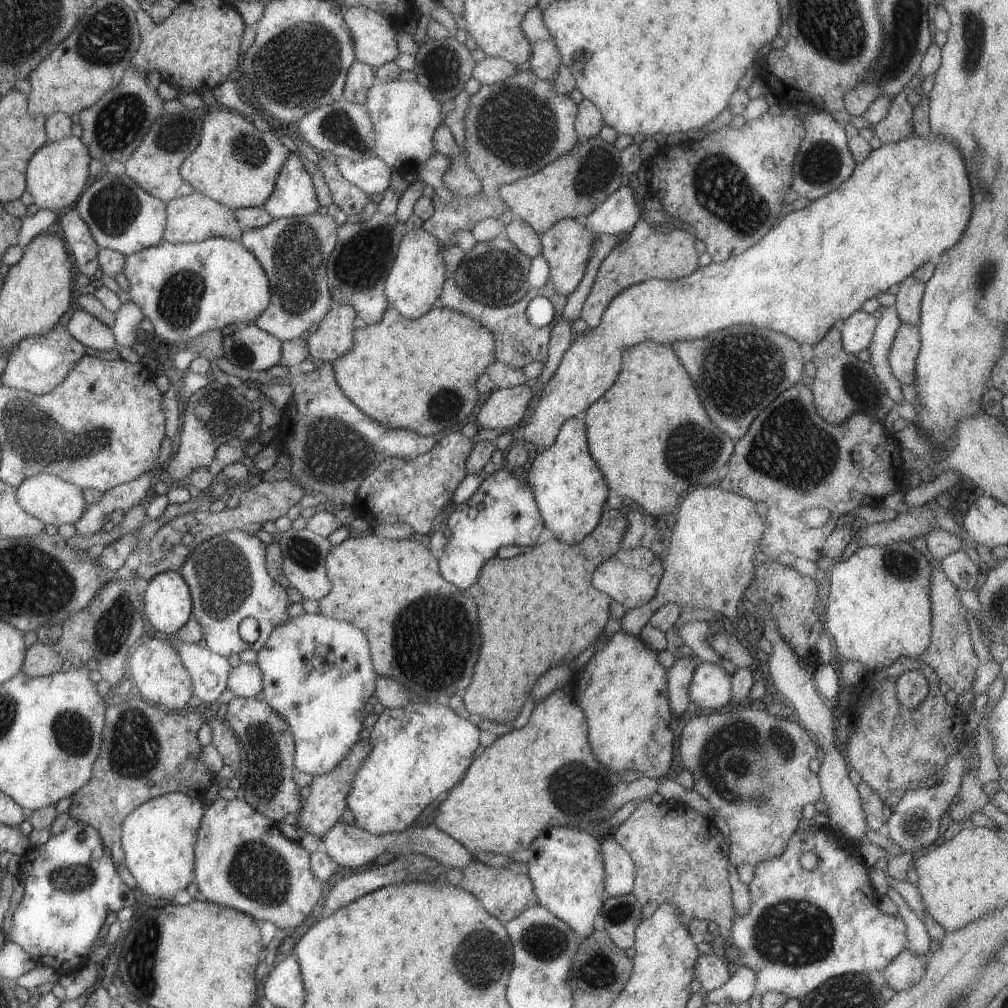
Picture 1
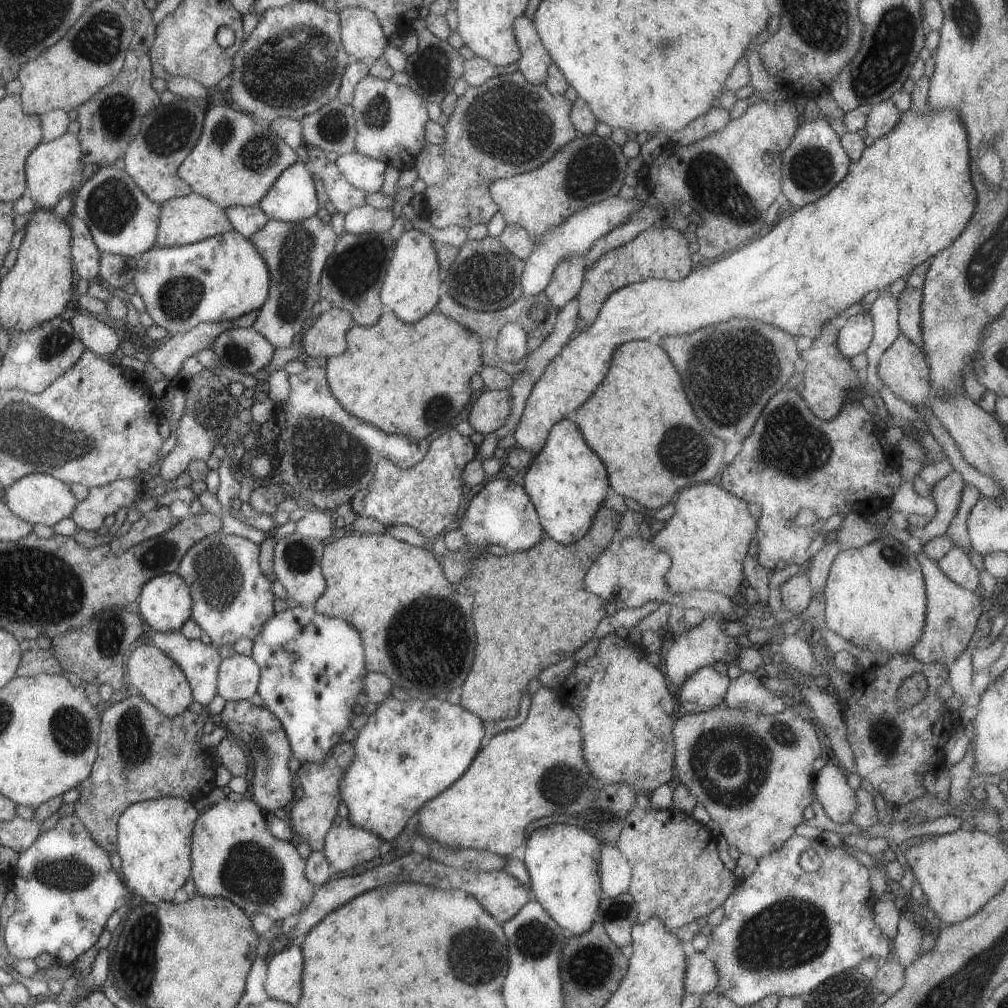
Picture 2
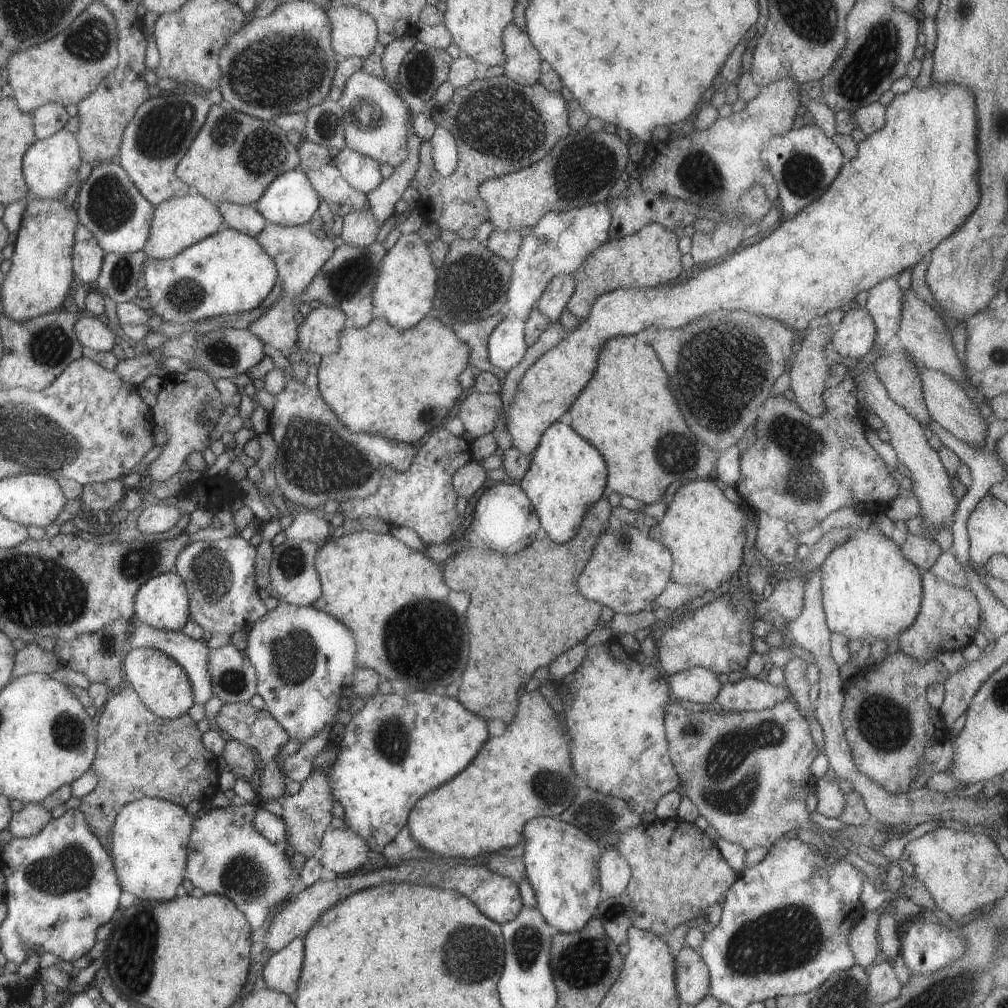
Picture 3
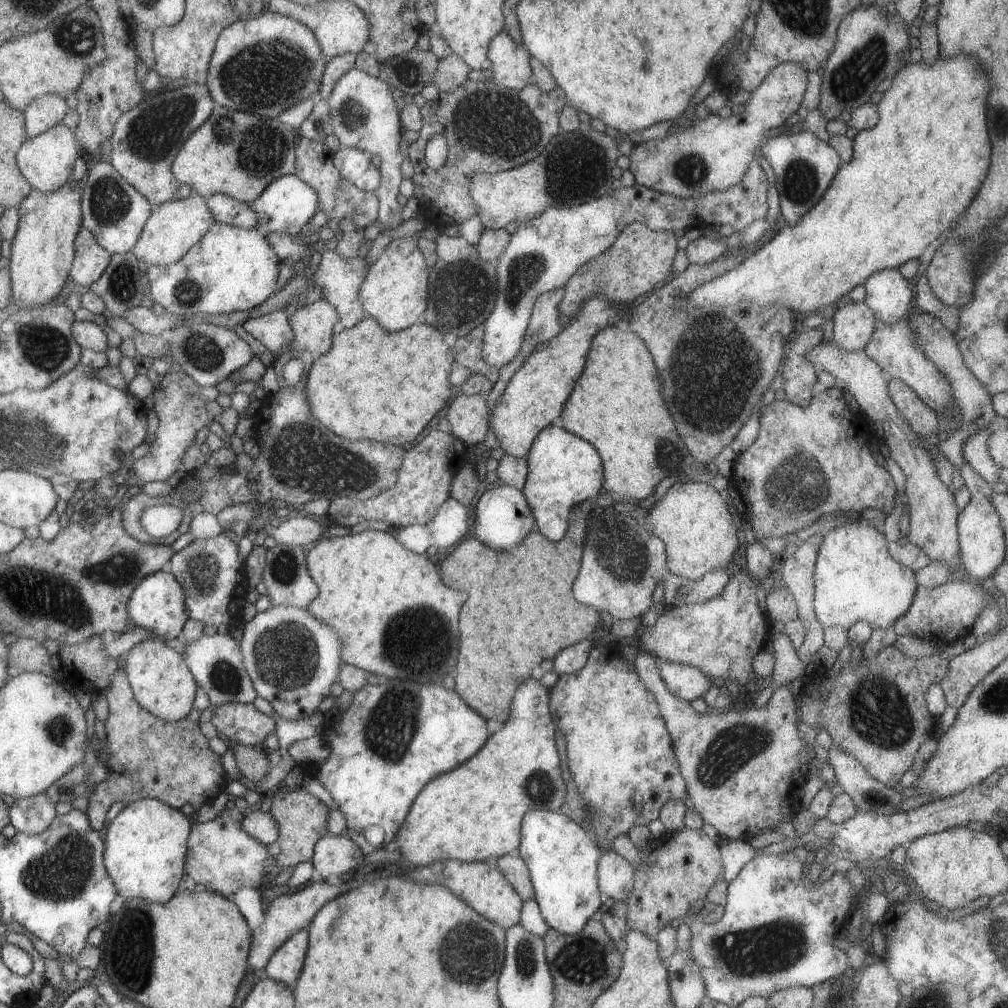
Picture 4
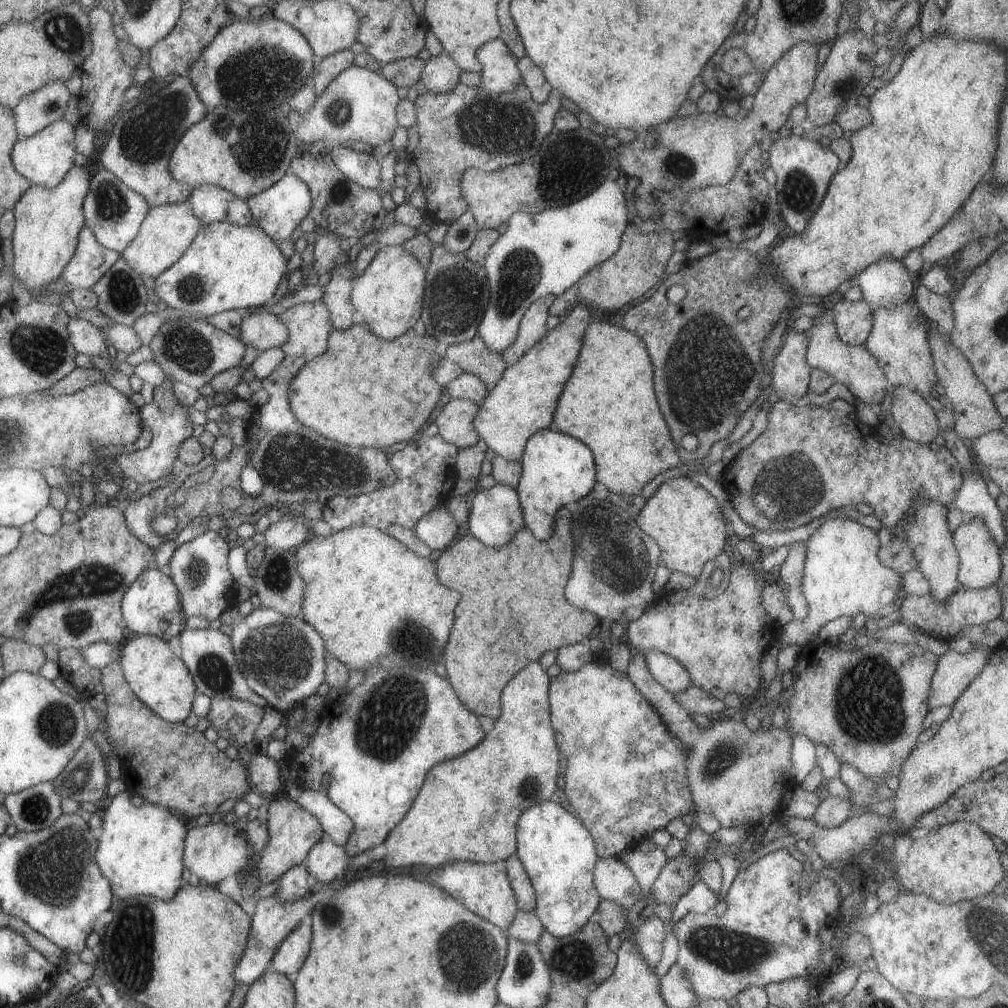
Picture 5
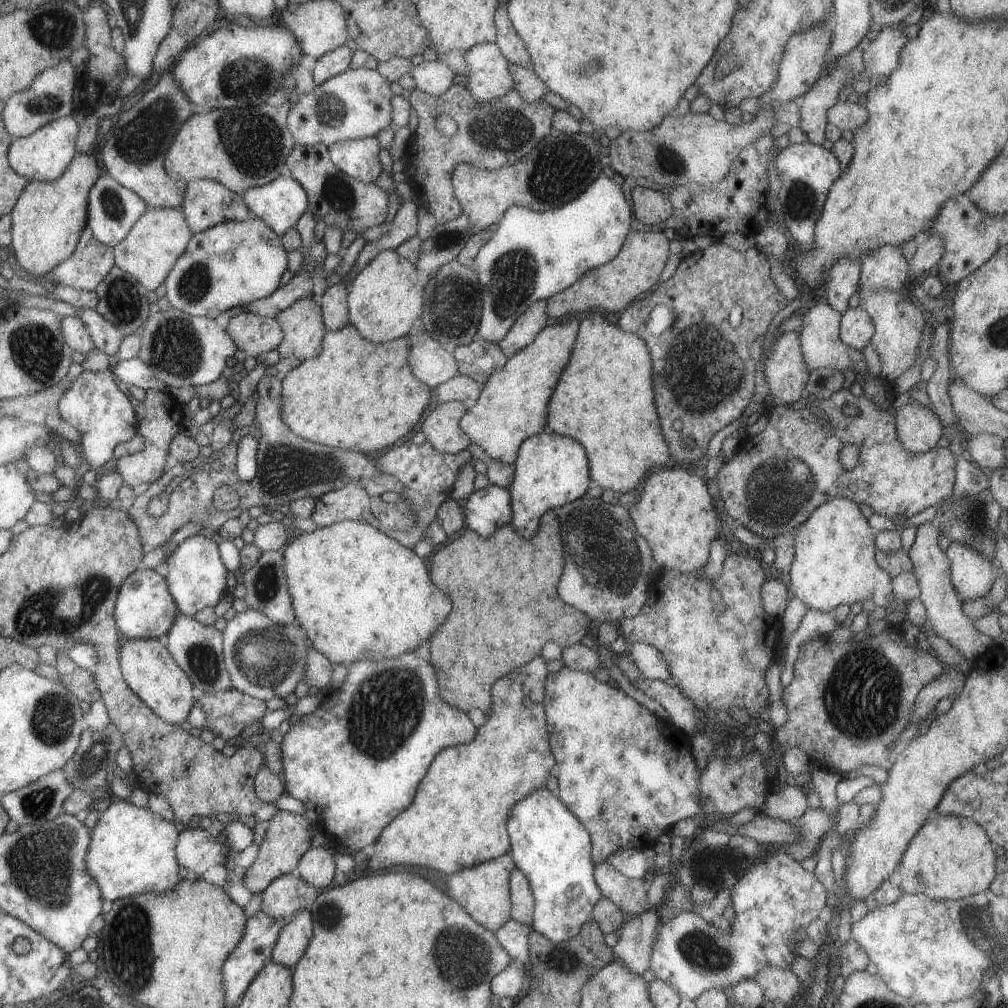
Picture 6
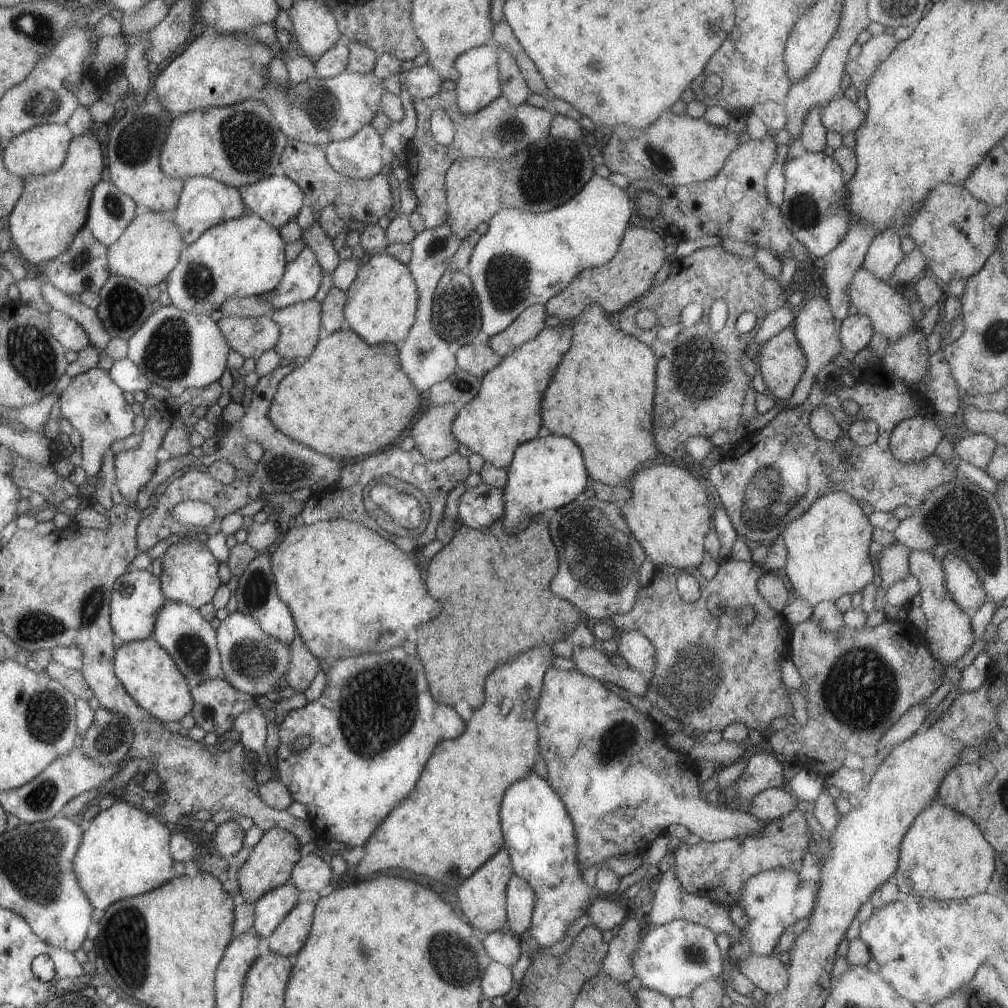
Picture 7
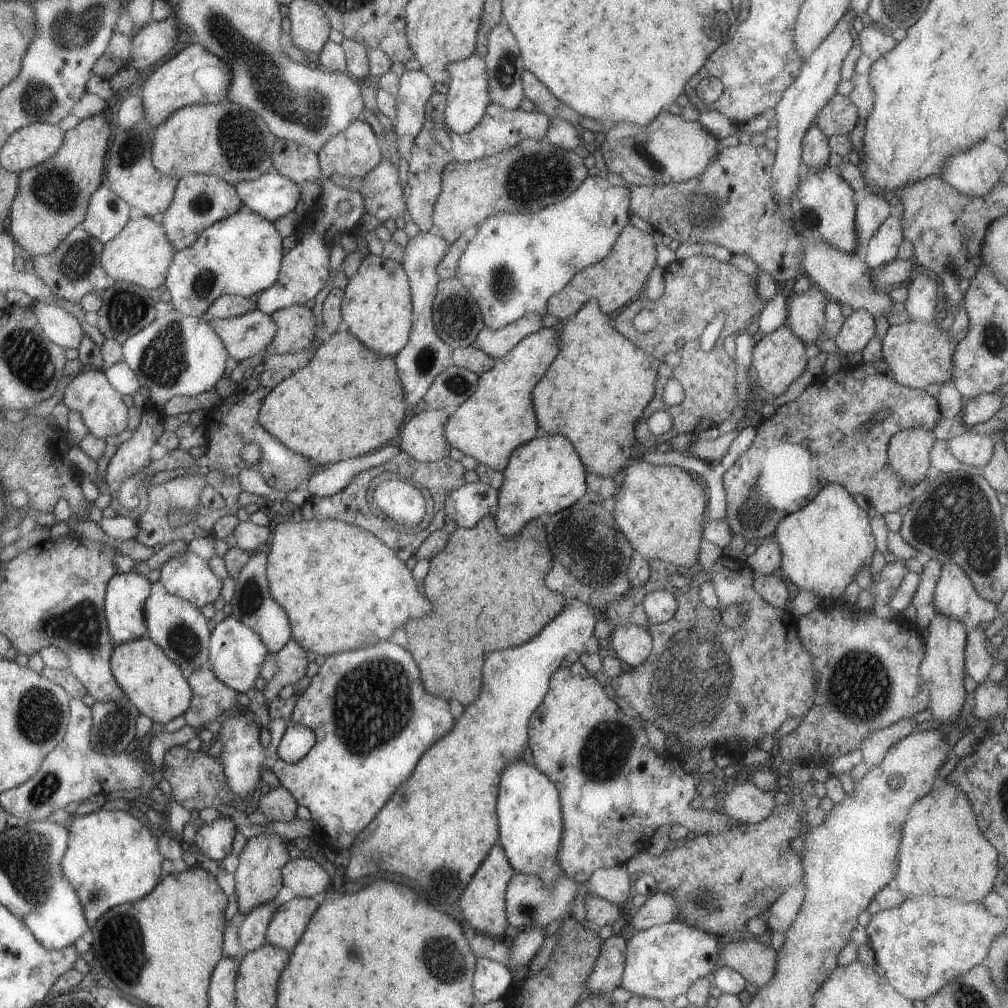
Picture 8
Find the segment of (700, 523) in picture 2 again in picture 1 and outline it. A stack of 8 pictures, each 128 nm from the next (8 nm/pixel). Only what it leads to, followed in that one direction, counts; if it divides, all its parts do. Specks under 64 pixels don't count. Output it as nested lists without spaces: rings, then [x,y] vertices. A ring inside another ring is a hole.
[[[699,486],[699,488],[691,490],[691,492],[687,492],[680,499],[680,503],[676,506],[674,513],[676,517],[675,526],[673,527],[671,538],[668,539],[669,546],[667,546],[664,551],[660,551],[660,553],[658,553],[661,557],[663,572],[662,577],[659,579],[655,596],[649,600],[649,602],[642,604],[640,607],[625,611],[625,614],[620,618],[621,631],[624,633],[639,637],[641,629],[645,626],[645,624],[647,624],[651,613],[655,612],[657,608],[665,603],[677,603],[681,608],[684,606],[695,607],[696,609],[701,607],[705,611],[719,612],[719,614],[725,616],[725,618],[727,618],[727,620],[731,623],[735,623],[737,620],[735,617],[737,610],[735,608],[739,606],[740,601],[744,600],[743,591],[747,588],[747,586],[749,586],[749,584],[751,584],[752,578],[754,577],[755,564],[753,564],[753,556],[755,556],[755,551],[759,546],[759,542],[761,542],[761,536],[763,536],[763,532],[765,532],[764,522],[761,521],[759,514],[757,514],[757,510],[755,510],[755,503],[752,500],[743,498],[743,496],[737,496],[735,493],[725,492],[718,486]]]

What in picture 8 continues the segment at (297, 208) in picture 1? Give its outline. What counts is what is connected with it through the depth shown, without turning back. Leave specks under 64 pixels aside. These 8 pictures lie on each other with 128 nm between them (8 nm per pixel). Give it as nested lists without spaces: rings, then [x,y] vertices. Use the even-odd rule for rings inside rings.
[[[263,173],[255,180],[237,182],[234,188],[249,211],[272,223],[293,211],[299,202],[298,186],[280,174]]]

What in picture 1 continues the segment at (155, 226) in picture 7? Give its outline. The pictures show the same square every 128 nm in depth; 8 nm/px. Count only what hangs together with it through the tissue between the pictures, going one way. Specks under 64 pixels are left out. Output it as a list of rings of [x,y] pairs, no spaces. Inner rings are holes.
[[[197,191],[168,200],[165,210],[166,223],[162,240],[171,243],[192,243],[213,237],[229,238],[239,242],[241,234],[246,230],[237,222],[232,210]]]

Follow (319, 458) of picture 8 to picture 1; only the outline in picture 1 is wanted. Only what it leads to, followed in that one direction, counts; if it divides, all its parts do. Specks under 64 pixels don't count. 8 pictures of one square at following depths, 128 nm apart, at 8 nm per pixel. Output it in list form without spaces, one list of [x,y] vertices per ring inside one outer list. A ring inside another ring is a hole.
[[[391,305],[382,316],[379,324],[363,330],[354,329],[351,350],[331,362],[341,392],[363,414],[385,428],[409,429],[421,436],[438,436],[460,427],[473,412],[479,396],[477,378],[495,361],[493,334],[465,314],[438,305],[413,320],[401,316]]]

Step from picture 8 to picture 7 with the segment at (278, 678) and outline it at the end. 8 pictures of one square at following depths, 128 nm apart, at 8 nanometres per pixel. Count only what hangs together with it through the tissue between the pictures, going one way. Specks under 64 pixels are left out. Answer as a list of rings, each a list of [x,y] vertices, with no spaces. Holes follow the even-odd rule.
[[[299,635],[293,636],[289,643],[289,654],[291,664],[285,672],[284,680],[291,688],[304,691],[319,671],[319,660],[309,652]]]

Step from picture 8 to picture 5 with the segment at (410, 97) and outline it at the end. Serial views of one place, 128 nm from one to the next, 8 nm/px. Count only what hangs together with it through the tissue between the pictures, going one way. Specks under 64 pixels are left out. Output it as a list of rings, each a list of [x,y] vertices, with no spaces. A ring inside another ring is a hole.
[[[441,52],[439,55],[429,57],[426,61],[419,82],[425,86],[427,91],[435,94],[447,94],[459,83],[461,68],[453,62],[449,55]]]

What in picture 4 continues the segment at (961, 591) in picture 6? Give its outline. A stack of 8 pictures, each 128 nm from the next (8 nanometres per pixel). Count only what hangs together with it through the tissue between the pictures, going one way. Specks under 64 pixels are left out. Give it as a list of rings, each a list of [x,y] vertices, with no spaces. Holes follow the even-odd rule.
[[[965,462],[960,468],[961,478],[967,488],[970,499],[967,505],[957,515],[956,528],[961,565],[965,574],[973,580],[983,584],[995,572],[995,568],[1004,562],[1005,534],[1001,530],[999,516],[993,508],[992,486],[987,484],[971,466]]]

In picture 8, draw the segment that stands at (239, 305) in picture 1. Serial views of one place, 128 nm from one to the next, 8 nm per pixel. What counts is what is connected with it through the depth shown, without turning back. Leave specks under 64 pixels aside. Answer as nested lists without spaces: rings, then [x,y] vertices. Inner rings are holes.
[[[242,205],[235,214],[209,225],[191,246],[173,253],[171,266],[163,281],[166,291],[169,292],[169,304],[185,316],[200,317],[221,295],[239,295],[248,298],[251,294],[267,290],[278,277],[283,258],[281,239],[272,222]]]

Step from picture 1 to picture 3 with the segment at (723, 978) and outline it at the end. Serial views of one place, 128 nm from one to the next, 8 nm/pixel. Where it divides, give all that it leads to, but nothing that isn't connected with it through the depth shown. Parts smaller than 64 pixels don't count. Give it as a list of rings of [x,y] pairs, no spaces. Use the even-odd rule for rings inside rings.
[[[685,946],[685,948],[681,947],[681,950],[676,952],[674,955],[674,964],[675,990],[677,991],[679,1002],[694,1007],[697,1001],[708,994],[709,976],[707,966],[705,966],[705,962],[701,960],[699,951],[689,946]]]

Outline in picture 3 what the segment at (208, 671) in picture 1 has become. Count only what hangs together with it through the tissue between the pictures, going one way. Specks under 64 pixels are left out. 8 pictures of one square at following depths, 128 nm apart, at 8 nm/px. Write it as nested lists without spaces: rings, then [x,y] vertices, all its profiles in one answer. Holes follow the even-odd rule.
[[[134,622],[132,631],[126,640],[128,641],[128,648],[130,649],[136,647],[150,647],[163,652],[174,662],[177,662],[189,680],[195,703],[204,705],[210,698],[213,697],[213,692],[210,686],[210,677],[207,673],[207,658],[209,649],[207,648],[205,642],[192,640],[180,631],[158,630],[154,627],[138,622]]]

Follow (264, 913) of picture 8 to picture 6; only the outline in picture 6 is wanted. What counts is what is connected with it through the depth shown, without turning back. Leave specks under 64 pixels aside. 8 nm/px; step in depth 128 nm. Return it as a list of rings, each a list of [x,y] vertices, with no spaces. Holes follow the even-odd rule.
[[[294,872],[283,874],[272,880],[269,886],[262,892],[261,909],[273,920],[281,922],[291,916],[295,910],[304,908],[305,896],[307,893],[307,882]]]

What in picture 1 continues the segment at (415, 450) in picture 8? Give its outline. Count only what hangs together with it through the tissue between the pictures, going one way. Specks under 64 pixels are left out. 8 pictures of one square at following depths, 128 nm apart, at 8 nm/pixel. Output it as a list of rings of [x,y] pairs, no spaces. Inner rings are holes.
[[[525,383],[491,392],[476,415],[476,427],[512,430],[523,418],[531,397],[532,390]]]

